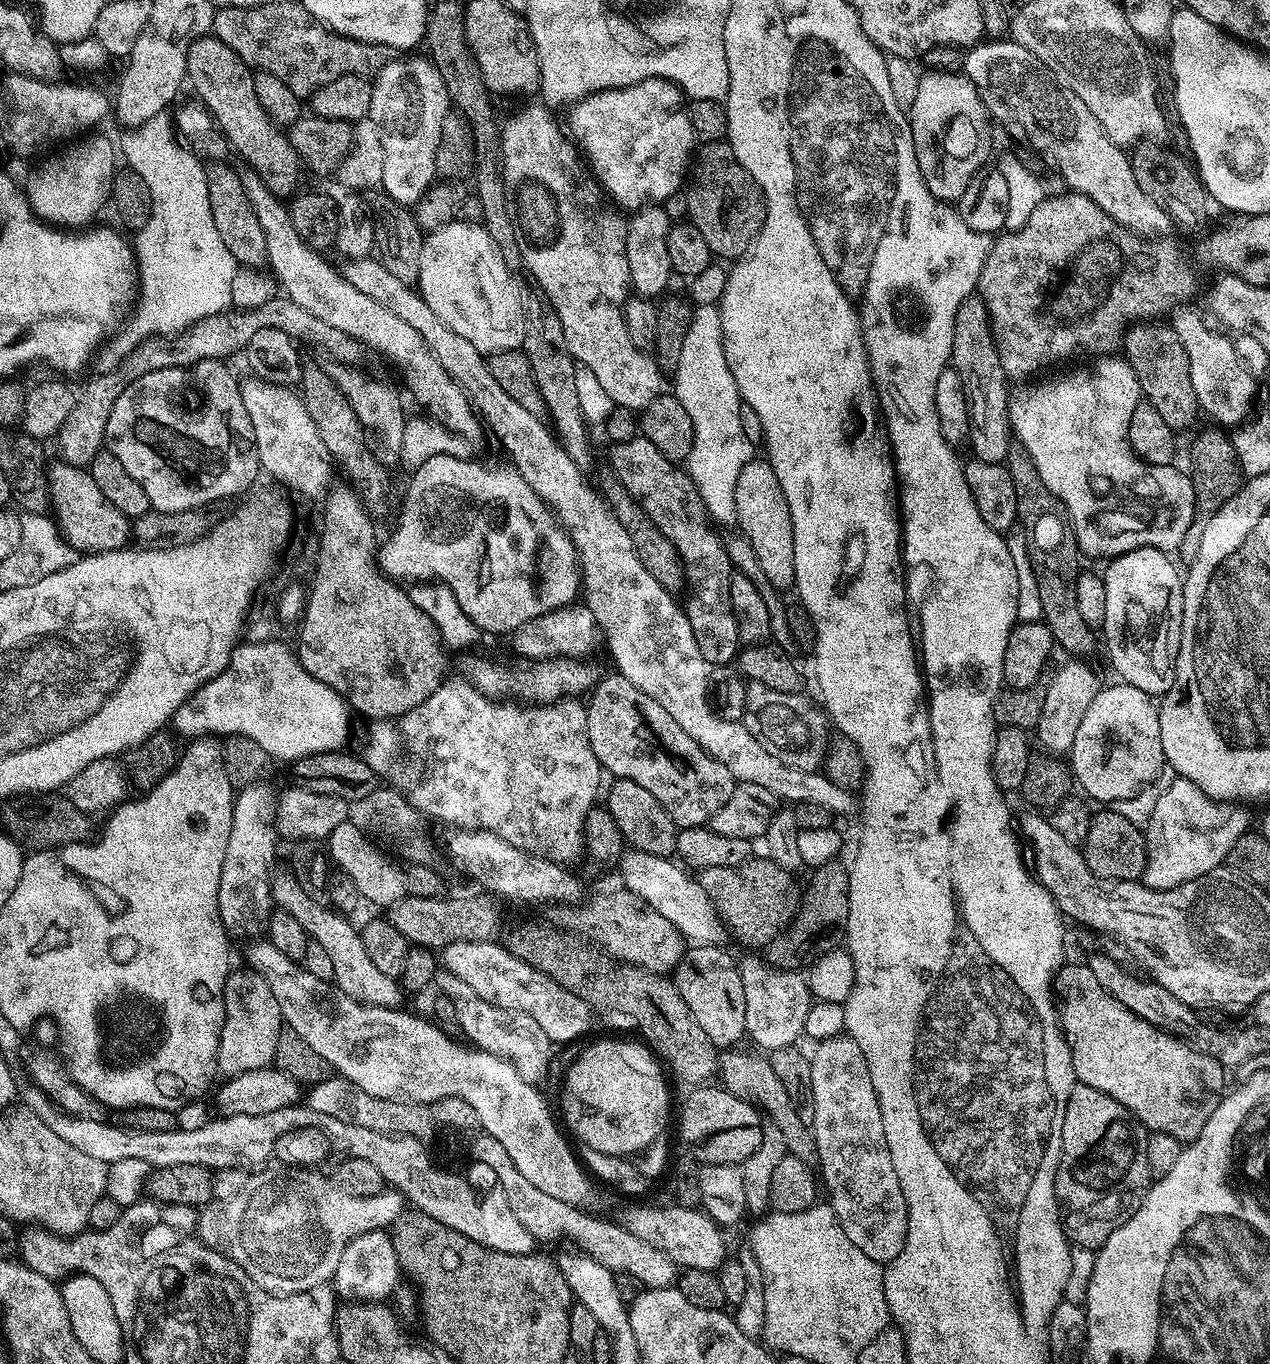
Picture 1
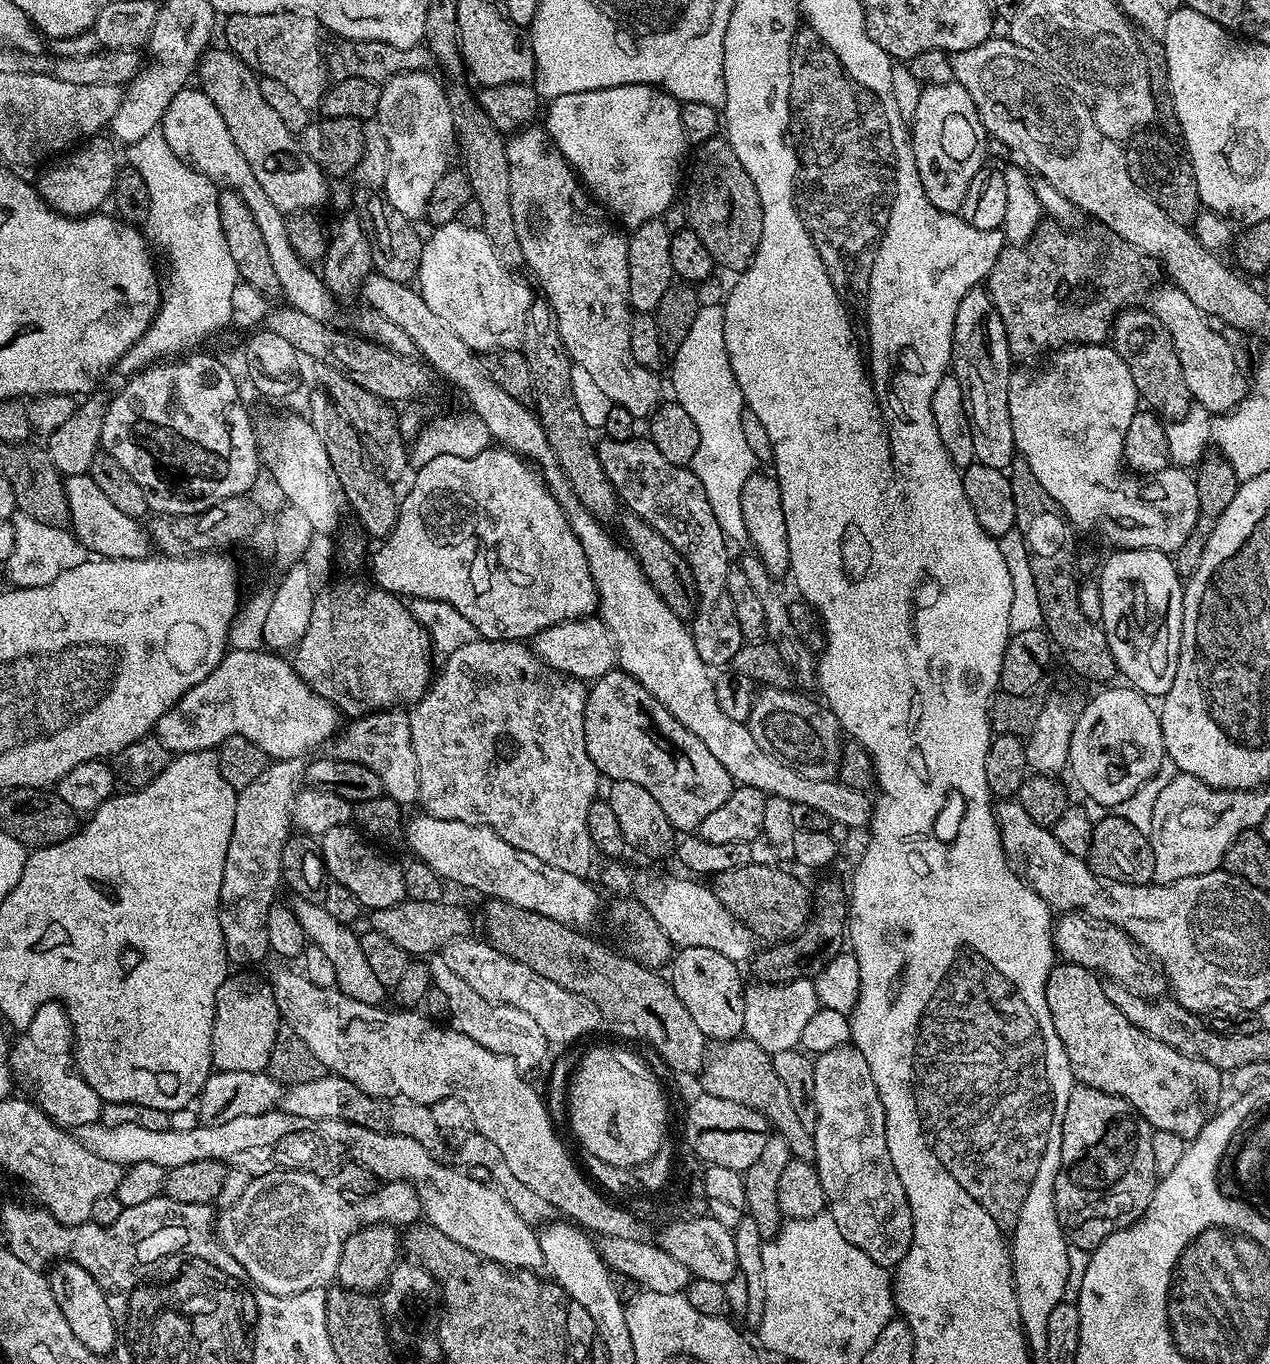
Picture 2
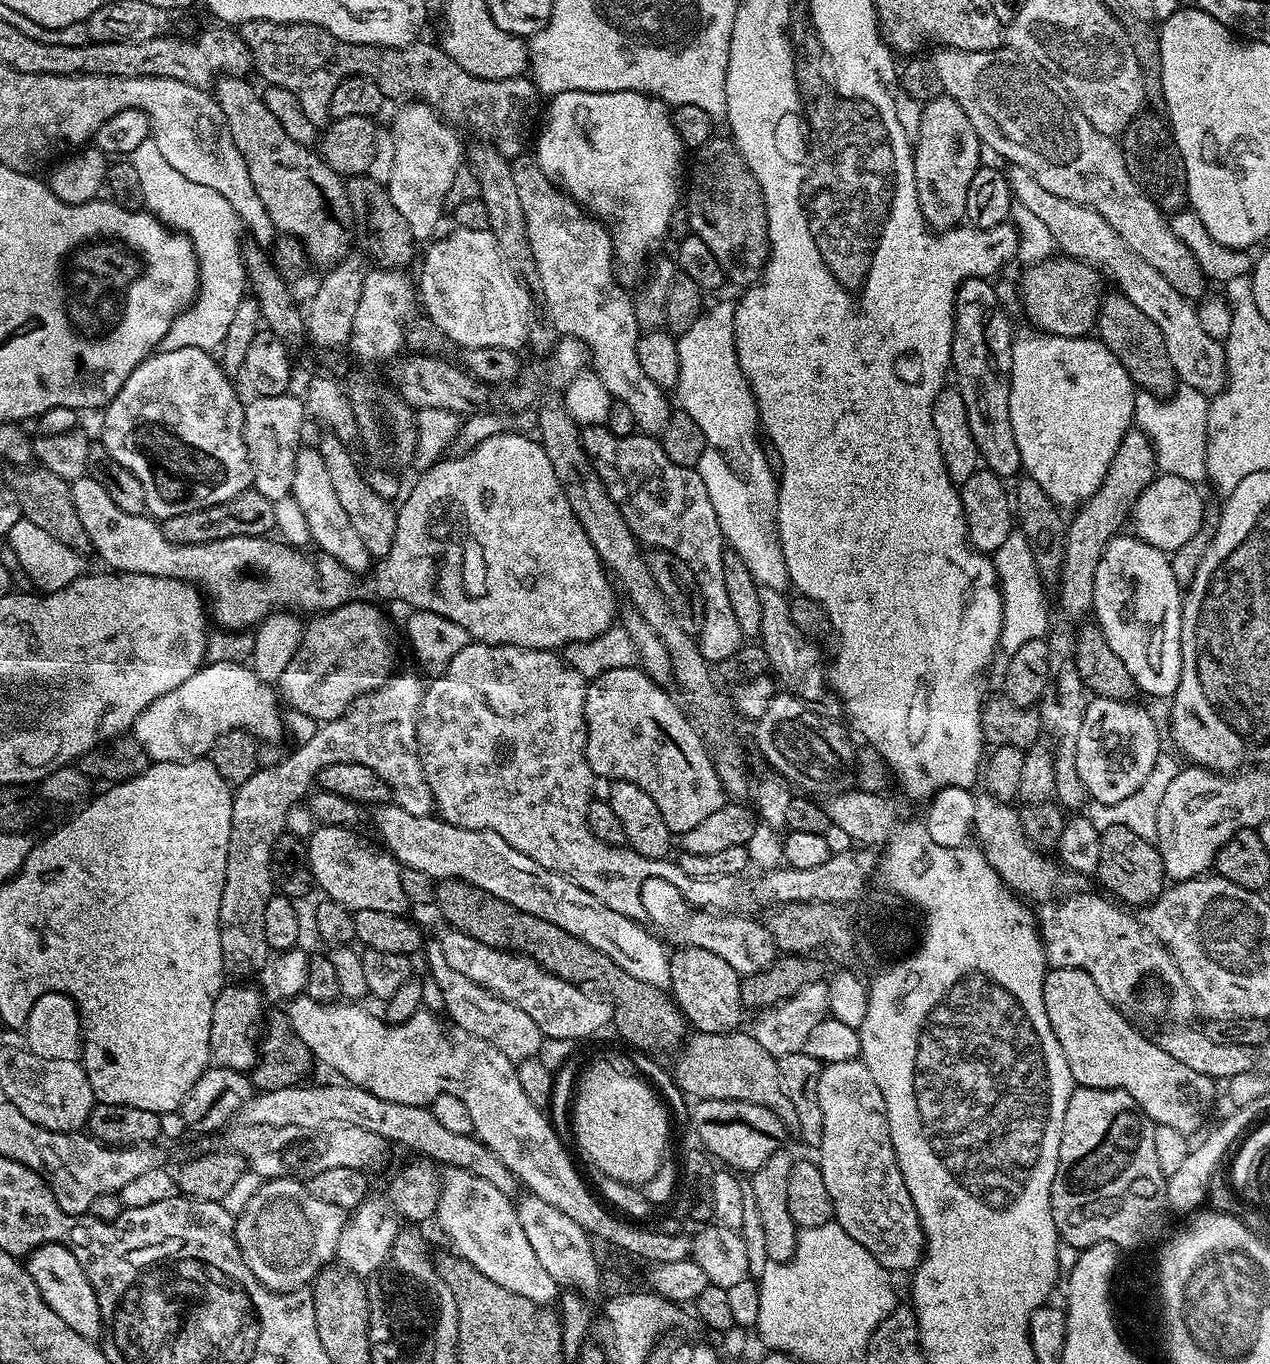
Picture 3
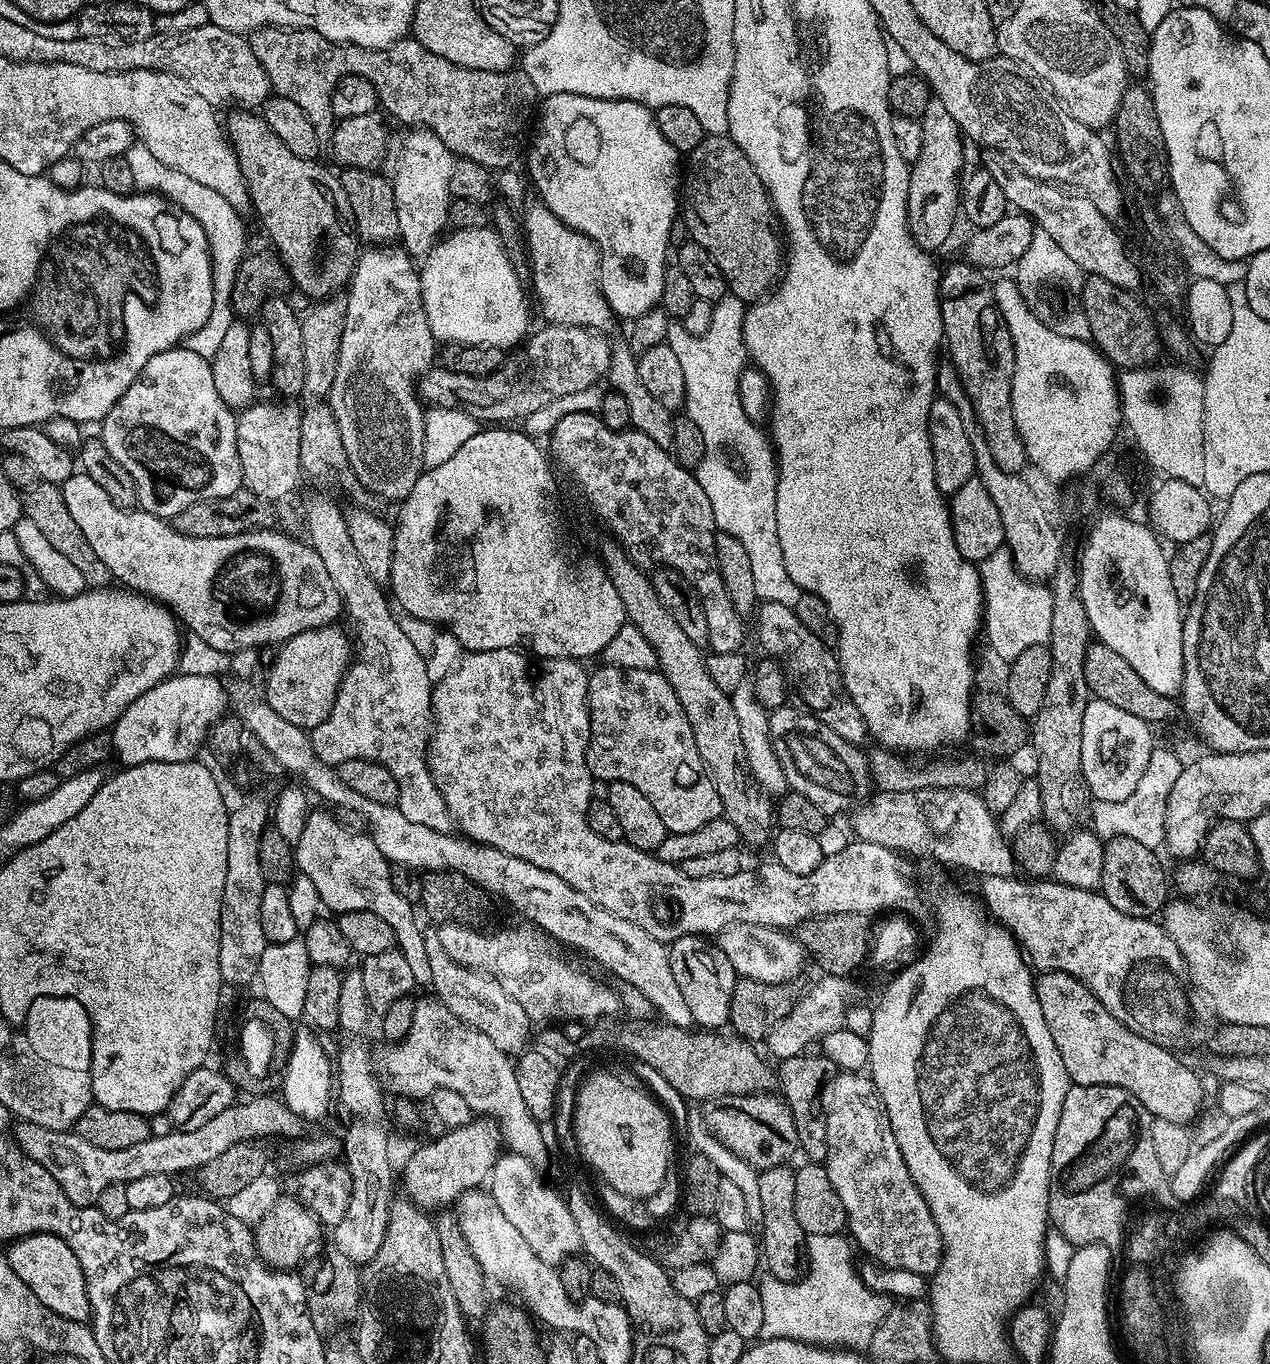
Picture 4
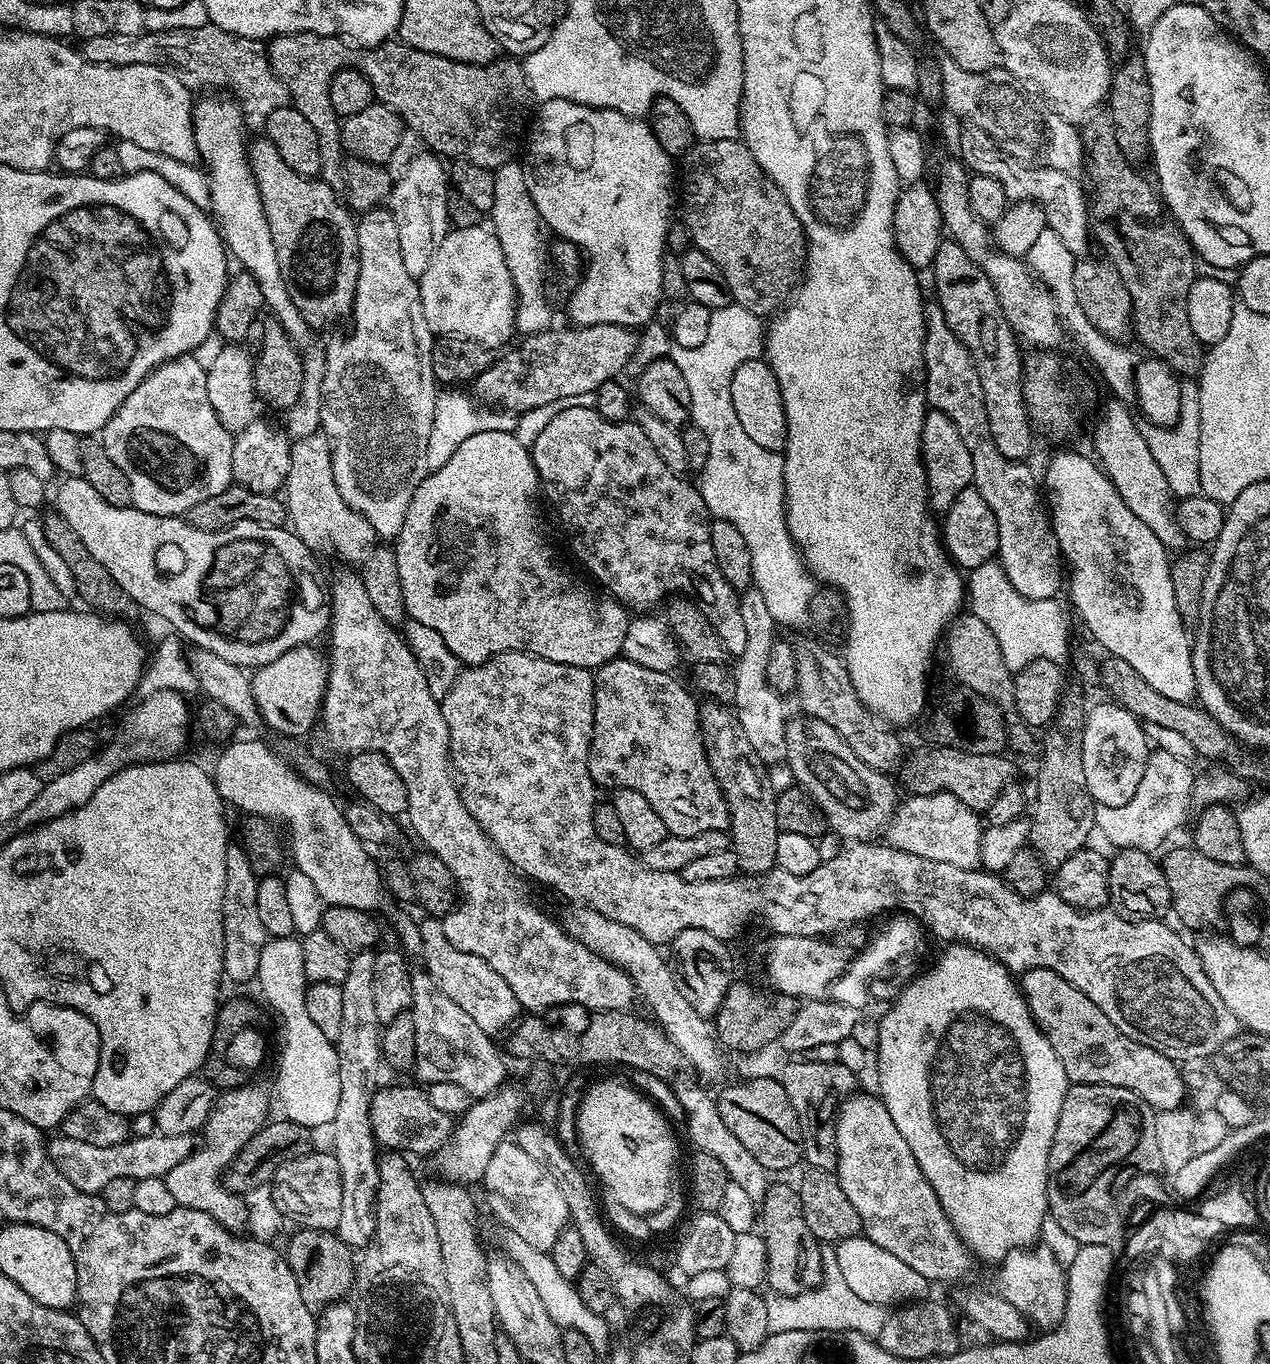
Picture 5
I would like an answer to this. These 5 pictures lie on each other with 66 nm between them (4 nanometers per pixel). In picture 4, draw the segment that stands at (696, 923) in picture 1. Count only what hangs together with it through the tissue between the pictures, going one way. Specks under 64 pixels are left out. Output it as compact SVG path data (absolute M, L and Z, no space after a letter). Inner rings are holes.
M730 925L718 933L714 943L720 947L722 954L726 954L726 958L730 958L730 966L734 966L737 977L754 982L783 984L795 981L806 961L804 948L796 941L795 935L766 925Z

